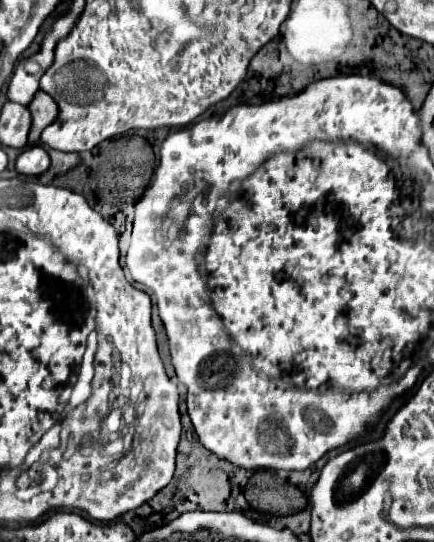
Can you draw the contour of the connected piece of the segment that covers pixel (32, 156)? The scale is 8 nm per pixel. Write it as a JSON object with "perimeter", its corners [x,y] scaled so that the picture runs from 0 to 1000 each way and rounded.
{"perimeter":[[[76,269],[76,273],[62,273],[44,292],[39,292],[39,317],[48,321],[62,321],[62,325],[90,325],[99,321],[108,310],[113,310],[118,295],[113,295],[113,284],[99,269]]]}

